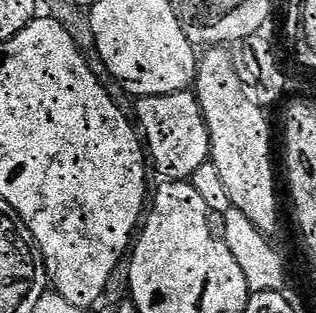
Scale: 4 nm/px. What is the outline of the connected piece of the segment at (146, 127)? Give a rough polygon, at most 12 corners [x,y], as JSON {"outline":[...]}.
{"outline":[[189,90],[138,97],[134,119],[162,179],[188,181],[209,155]]}

